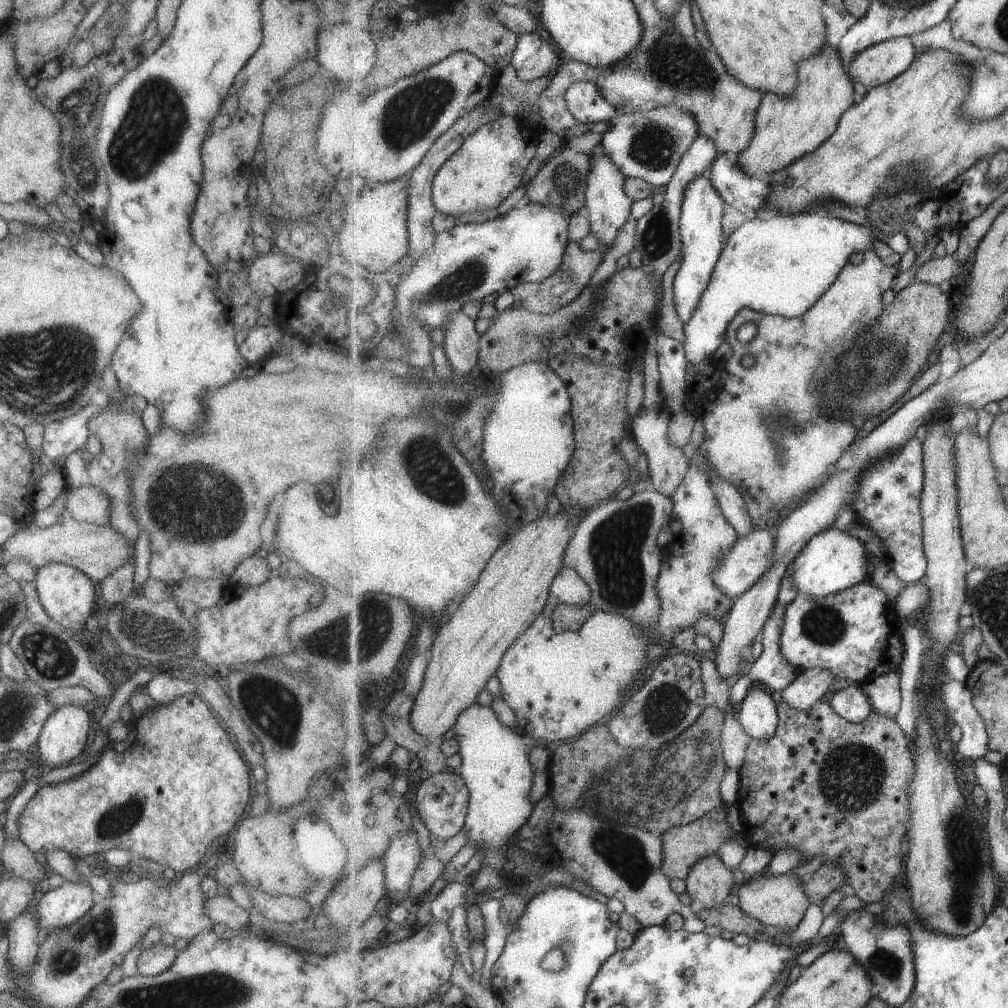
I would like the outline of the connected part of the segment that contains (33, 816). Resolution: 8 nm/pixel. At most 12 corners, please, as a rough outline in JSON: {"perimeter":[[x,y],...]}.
{"perimeter":[[206,700],[133,719],[22,812],[34,854],[178,875],[234,831],[251,767]]}

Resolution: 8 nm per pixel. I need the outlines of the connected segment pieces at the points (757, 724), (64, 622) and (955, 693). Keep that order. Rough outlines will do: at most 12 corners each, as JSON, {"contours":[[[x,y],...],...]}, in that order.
{"contours":[[[751,687],[737,715],[752,737],[781,723],[779,696]],[[49,562],[37,593],[58,626],[78,634],[96,610],[95,582]],[[950,679],[940,699],[959,725],[957,751],[969,759],[992,751],[974,691]]]}

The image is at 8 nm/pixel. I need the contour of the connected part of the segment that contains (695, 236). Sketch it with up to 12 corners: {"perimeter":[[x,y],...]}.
{"perimeter":[[712,170],[686,189],[676,309],[696,314],[721,260],[726,199]]}

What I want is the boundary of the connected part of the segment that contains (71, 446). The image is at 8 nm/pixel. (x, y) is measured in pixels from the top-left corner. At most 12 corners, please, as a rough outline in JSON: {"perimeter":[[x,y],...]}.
{"perimeter":[[96,407],[47,424],[44,454],[54,462],[84,450]]}

